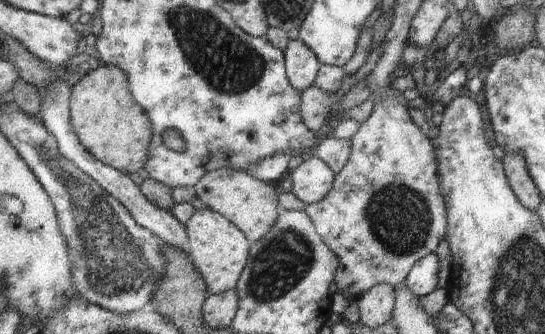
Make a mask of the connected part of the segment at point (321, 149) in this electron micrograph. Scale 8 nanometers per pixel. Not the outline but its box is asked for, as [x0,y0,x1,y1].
[303,132,352,175]

